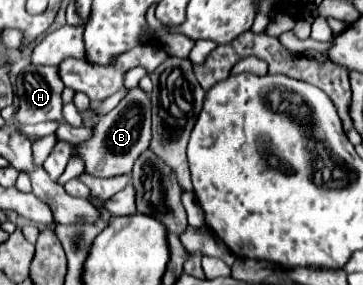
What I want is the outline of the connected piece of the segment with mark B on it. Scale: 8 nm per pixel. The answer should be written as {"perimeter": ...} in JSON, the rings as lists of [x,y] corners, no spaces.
{"perimeter":[[[133,87],[119,101],[119,105],[99,121],[93,139],[77,145],[77,153],[85,159],[85,171],[91,171],[93,175],[99,177],[123,175],[131,171],[135,159],[149,147],[149,143],[151,143],[151,99],[141,87]]]}

